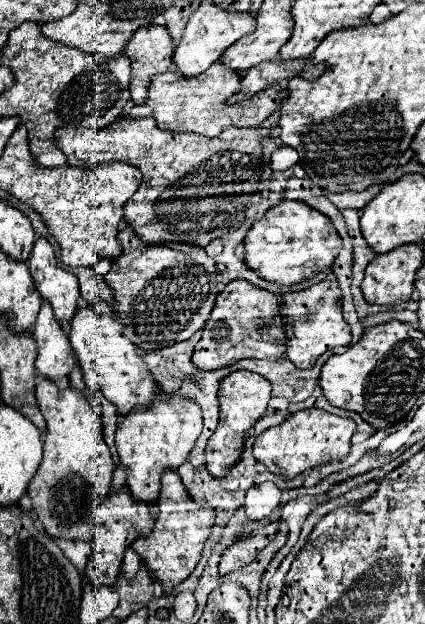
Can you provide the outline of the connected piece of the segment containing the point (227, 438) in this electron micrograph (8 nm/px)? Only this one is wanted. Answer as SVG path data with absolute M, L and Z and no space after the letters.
M236 370L220 382L218 396L220 396L220 422L206 446L206 468L214 478L226 476L226 472L240 460L248 430L256 424L256 420L260 420L266 414L270 400L270 384L260 374Z

